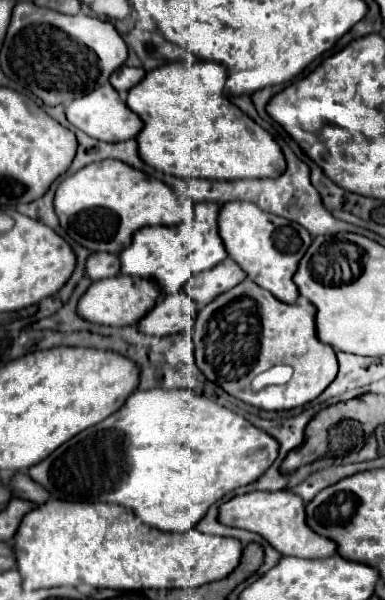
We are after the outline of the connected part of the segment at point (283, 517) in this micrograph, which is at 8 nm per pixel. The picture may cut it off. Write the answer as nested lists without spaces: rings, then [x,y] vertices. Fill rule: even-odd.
[[[250,492],[242,496],[234,496],[224,502],[218,510],[218,520],[224,526],[248,530],[260,534],[272,548],[276,548],[282,556],[296,558],[328,558],[336,554],[336,546],[318,534],[314,534],[304,520],[304,502],[292,492]]]

